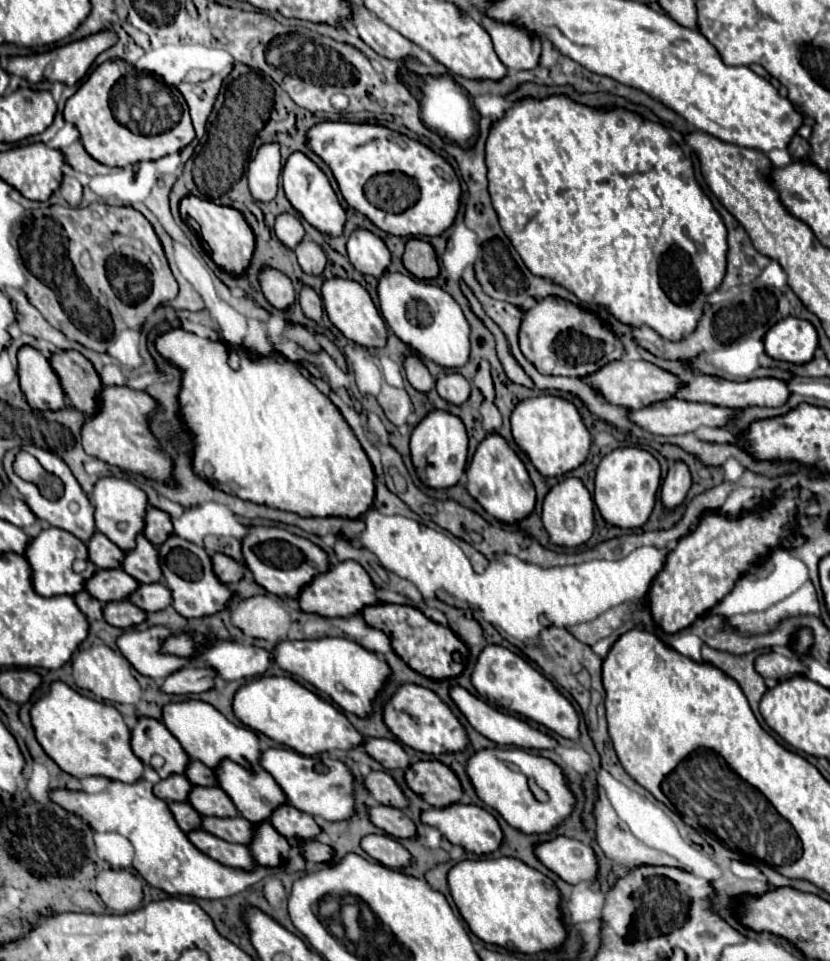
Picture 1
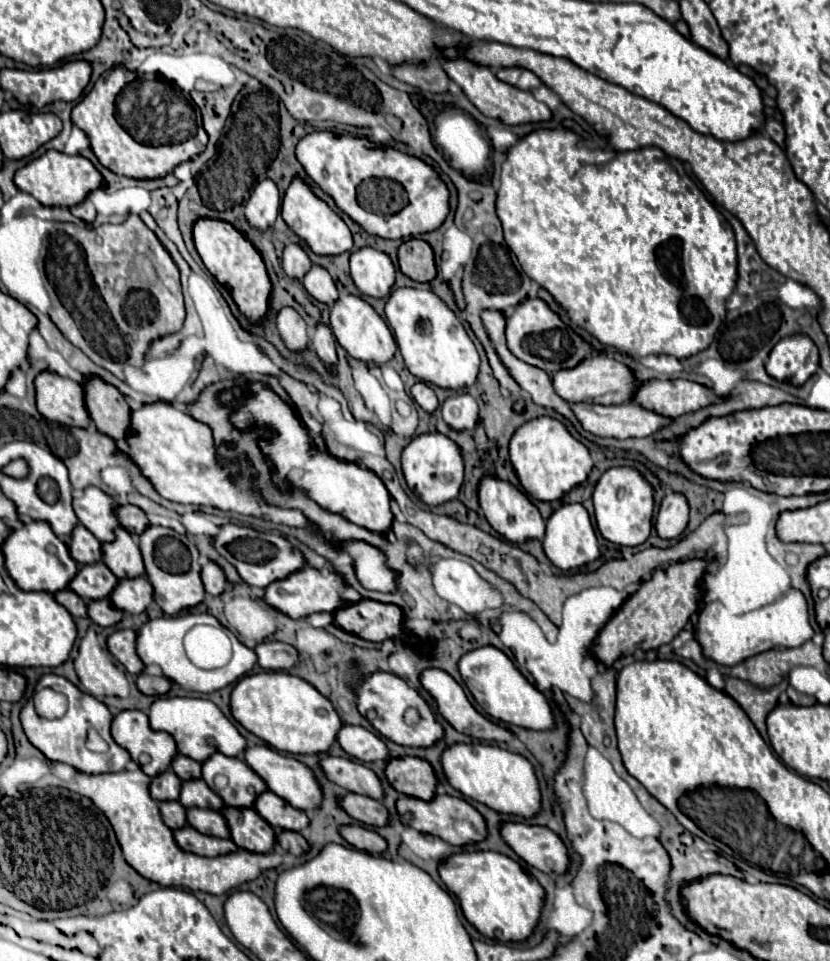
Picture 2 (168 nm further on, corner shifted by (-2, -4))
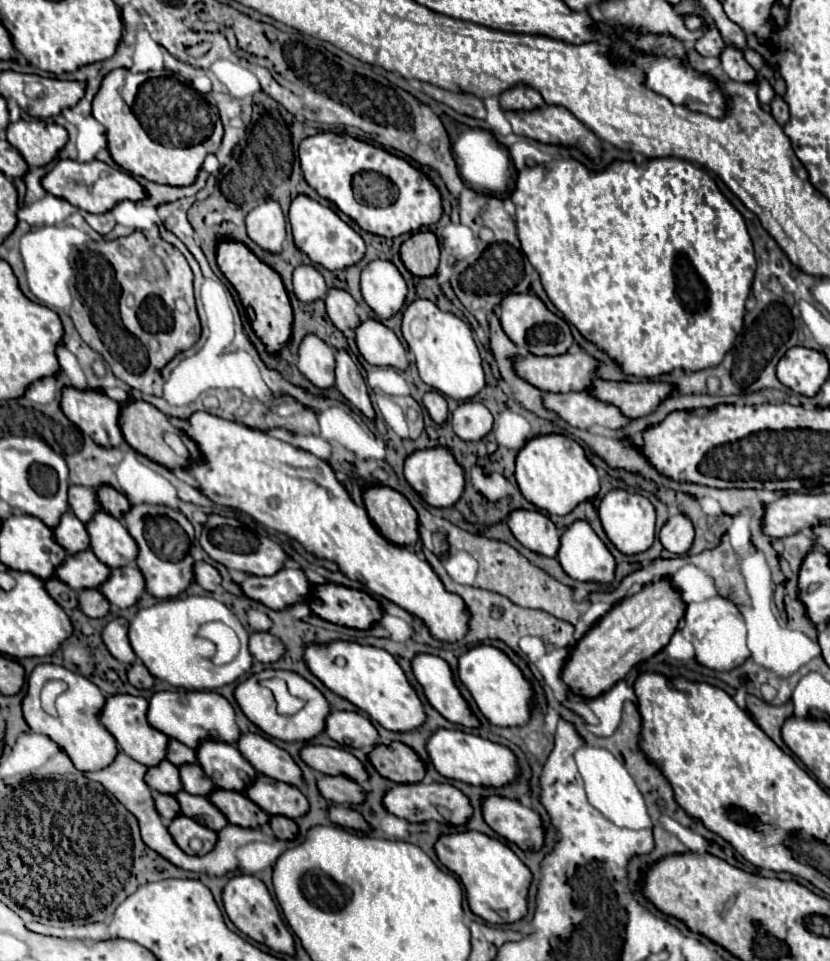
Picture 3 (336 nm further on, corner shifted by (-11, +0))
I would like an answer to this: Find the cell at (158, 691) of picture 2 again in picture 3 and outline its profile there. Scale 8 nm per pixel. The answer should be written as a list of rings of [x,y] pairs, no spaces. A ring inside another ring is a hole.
[[[136,660],[136,662],[128,668],[126,676],[128,676],[128,682],[130,682],[132,686],[140,688],[140,690],[152,688],[152,684],[154,684],[154,678],[150,676],[150,672],[146,670],[146,666],[144,666],[140,660]]]

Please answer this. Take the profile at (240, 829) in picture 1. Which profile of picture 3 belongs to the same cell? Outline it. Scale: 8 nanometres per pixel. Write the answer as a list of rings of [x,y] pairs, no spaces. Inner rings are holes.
[[[180,790],[174,798],[180,804],[180,814],[196,820],[198,824],[202,824],[214,832],[222,830],[228,824],[228,820],[222,816],[222,812],[218,808],[214,808],[214,804],[210,804],[208,798],[204,798],[204,796],[194,796],[194,794]]]

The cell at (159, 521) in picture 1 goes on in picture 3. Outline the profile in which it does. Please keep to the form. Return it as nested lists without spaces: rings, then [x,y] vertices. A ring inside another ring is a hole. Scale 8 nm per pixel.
[[[100,486],[96,490],[96,500],[98,504],[112,514],[114,518],[120,518],[122,512],[126,512],[126,508],[130,508],[130,502],[126,500],[126,496],[122,496],[118,490],[114,490],[112,486]]]

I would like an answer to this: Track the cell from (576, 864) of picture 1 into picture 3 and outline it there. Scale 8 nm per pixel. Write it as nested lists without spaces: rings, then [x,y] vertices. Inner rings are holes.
[[[488,796],[482,798],[482,818],[498,836],[518,844],[522,850],[542,848],[544,830],[540,816],[532,808],[510,798]]]

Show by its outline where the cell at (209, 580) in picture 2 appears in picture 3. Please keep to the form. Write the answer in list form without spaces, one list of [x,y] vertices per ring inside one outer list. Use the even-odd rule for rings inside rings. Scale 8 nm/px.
[[[194,562],[194,582],[208,592],[214,592],[220,584],[220,574],[206,562]]]

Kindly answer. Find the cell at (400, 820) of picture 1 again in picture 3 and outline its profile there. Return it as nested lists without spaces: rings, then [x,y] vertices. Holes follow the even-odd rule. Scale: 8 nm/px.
[[[322,776],[316,780],[320,794],[334,804],[360,804],[364,800],[364,790],[346,776]]]

